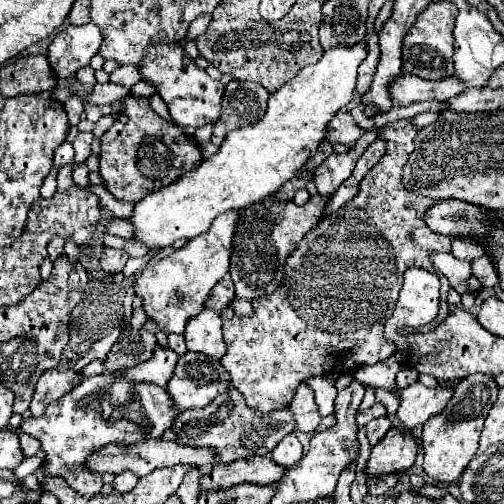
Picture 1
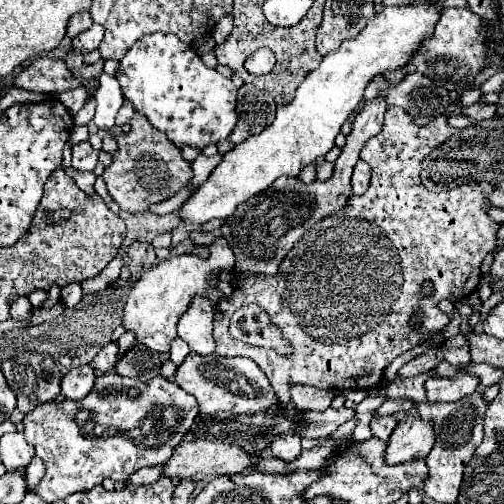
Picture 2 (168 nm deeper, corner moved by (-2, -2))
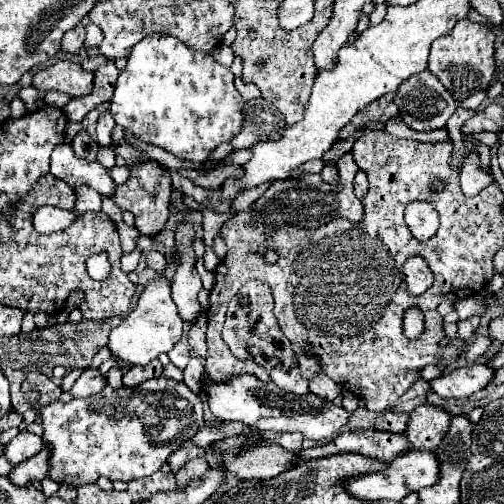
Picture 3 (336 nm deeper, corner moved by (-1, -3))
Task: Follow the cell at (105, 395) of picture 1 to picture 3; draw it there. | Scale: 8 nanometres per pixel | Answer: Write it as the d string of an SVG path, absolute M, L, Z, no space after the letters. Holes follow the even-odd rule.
M159 376L159 378L151 378L151 380L145 380L141 382L139 386L121 386L121 388L113 388L113 386L103 386L103 390L99 394L93 394L89 398L81 398L81 400L71 400L71 402L53 402L49 406L45 406L41 410L41 426L43 426L43 444L45 448L49 450L49 478L55 480L57 484L67 484L71 488L79 488L83 484L95 484L97 478L105 476L109 480L123 480L123 482L131 482L131 480L137 480L137 478L145 478L145 476L151 476L155 474L169 458L169 454L173 454L177 448L181 448L181 442L187 442L191 440L201 428L203 428L203 402L201 402L201 396L195 394L193 390L189 390L183 382L173 382L165 376Z

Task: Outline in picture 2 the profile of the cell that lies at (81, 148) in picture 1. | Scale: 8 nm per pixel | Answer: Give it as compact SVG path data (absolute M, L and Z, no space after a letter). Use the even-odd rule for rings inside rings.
M82 141L72 147L72 167L78 171L92 171L98 163L98 151L92 149L88 141Z

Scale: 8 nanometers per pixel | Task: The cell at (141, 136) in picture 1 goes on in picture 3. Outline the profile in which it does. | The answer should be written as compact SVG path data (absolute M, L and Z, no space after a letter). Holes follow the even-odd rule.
M141 160L129 166L129 180L125 184L115 186L113 202L121 210L127 210L135 216L135 228L143 234L161 232L169 218L169 196L171 196L171 176L169 168L159 164L157 160Z

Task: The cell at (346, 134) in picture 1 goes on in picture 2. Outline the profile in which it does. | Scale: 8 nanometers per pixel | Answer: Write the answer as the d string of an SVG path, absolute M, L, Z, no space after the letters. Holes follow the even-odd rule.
M390 107L386 111L382 133L366 141L360 151L360 159L366 161L372 169L368 191L360 197L350 197L344 209L336 211L328 219L314 225L306 235L302 235L300 241L284 257L276 275L254 277L232 271L234 293L230 297L222 297L214 311L212 337L216 341L216 353L224 357L248 357L256 361L256 365L270 379L282 405L288 405L290 383L314 385L330 391L368 391L372 387L378 387L384 381L386 367L400 353L426 343L430 333L442 331L450 323L450 317L436 307L438 301L455 302L478 289L478 283L482 279L480 265L486 253L496 247L496 231L500 229L500 223L488 217L488 195L494 191L492 185L488 185L490 181L476 181L468 185L464 183L446 193L430 193L420 183L422 161L446 139L452 139L456 135L460 135L460 129L450 127L444 115L436 117L434 123L418 127L416 123L412 123L412 117L400 107ZM428 281L432 283L432 293L430 297L422 297L422 285ZM248 303L260 303L260 307L270 315L272 323L276 323L290 339L294 347L294 353L290 357L280 357L274 351L240 343L230 337L228 323L232 313ZM414 311L422 319L420 331L412 331L408 327L408 319Z

